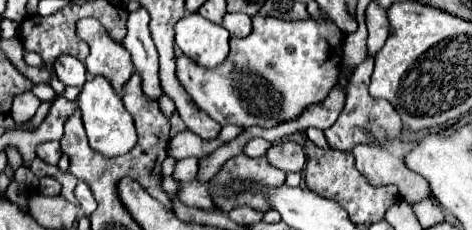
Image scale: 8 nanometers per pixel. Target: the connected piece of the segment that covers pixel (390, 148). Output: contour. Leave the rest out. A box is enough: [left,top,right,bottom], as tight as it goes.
[353,140,431,204]

